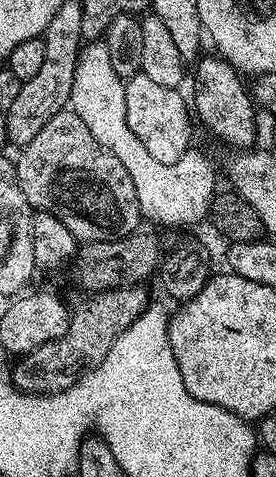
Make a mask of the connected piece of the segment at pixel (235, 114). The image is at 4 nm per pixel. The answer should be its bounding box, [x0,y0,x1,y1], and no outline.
[192,55,258,151]

